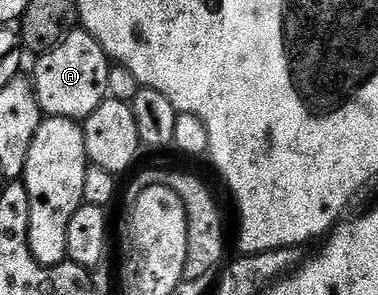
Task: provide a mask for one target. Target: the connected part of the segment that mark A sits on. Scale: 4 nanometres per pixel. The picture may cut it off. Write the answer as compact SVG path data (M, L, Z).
M83 28L71 30L50 50L45 50L39 55L36 67L32 70L32 86L36 89L34 102L45 111L45 115L53 118L71 118L83 120L104 103L109 97L108 90L108 66L110 59L108 54L98 44L93 34Z

